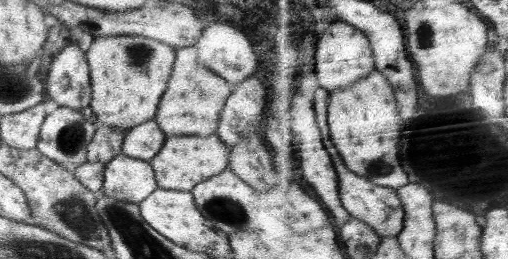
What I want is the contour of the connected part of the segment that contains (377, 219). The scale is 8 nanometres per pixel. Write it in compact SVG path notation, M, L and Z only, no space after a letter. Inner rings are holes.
M323 87L316 92L318 122L325 136L325 146L333 155L333 162L336 163L340 174L341 196L345 208L349 210L352 216L368 222L383 238L387 236L398 237L406 225L406 210L398 189L378 185L372 179L361 176L348 167L344 155L341 154L340 150L337 150L334 140L331 140L332 129L329 122L329 100L331 100L331 96L332 91Z

